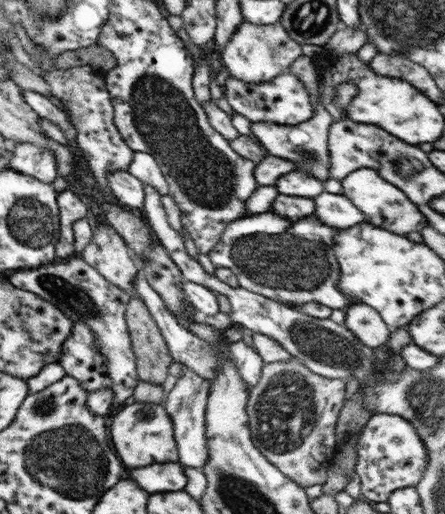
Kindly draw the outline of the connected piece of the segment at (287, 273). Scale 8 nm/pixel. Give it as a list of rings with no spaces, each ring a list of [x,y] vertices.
[[[265,212],[228,224],[228,228],[220,236],[218,244],[208,253],[208,257],[216,269],[220,267],[230,269],[236,275],[240,287],[267,297],[269,300],[276,300],[281,304],[286,303],[298,310],[302,304],[308,302],[327,305],[333,310],[342,309],[349,307],[351,303],[356,304],[357,301],[350,301],[349,297],[345,296],[345,293],[341,292],[337,286],[340,282],[340,265],[332,248],[332,240],[340,231],[340,229],[328,227],[328,224],[322,224],[322,221],[314,214],[291,223],[284,217],[276,217],[274,213]]]

